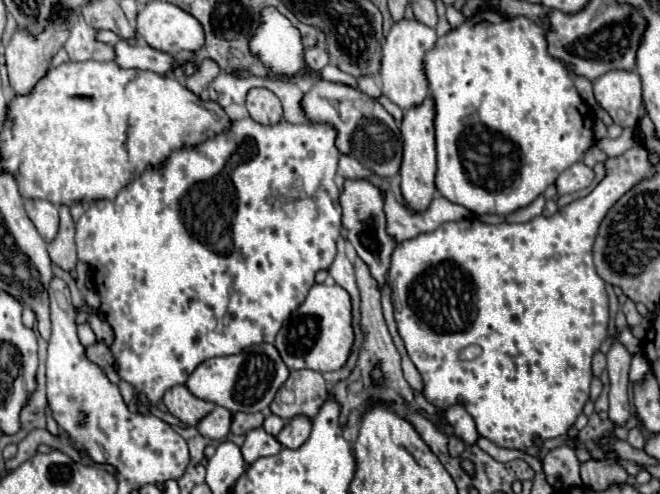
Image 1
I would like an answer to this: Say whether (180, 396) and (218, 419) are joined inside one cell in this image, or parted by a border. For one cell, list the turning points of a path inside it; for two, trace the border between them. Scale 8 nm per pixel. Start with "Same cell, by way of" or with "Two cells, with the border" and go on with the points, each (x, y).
Two cells, with the border (197, 427), (199, 425), (199, 422), (201, 422), (201, 420), (203, 420), (203, 418), (205, 418), (207, 414), (210, 414), (216, 408), (216, 406)

